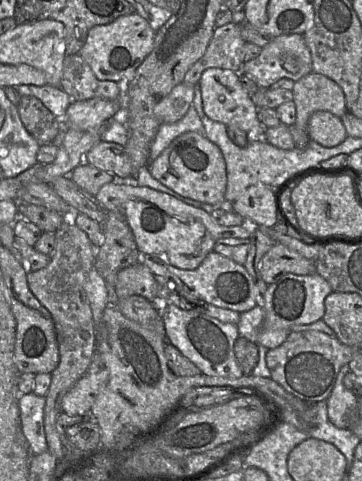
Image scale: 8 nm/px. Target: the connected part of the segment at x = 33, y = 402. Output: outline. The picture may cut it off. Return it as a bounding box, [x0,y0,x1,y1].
[18,392,48,455]

